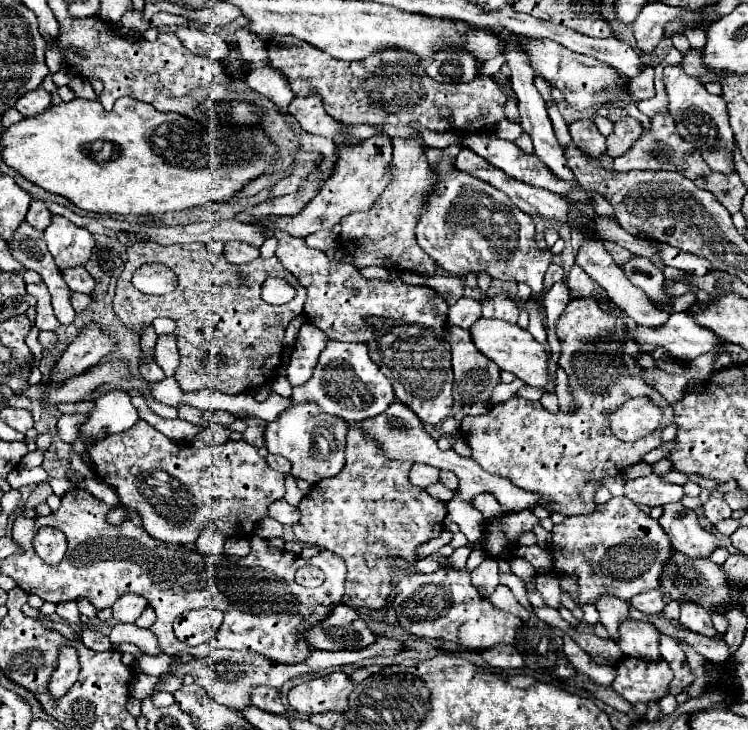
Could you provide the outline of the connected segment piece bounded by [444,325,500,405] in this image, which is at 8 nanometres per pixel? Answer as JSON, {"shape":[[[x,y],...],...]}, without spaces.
{"shape":[[[448,325],[444,337],[446,337],[446,341],[450,343],[450,349],[452,349],[452,369],[454,369],[452,393],[454,393],[454,403],[464,405],[464,403],[472,403],[472,401],[488,401],[492,389],[500,383],[498,365],[492,365],[492,361],[488,361],[488,357],[484,357],[472,345],[470,331],[460,329],[456,325]]]}

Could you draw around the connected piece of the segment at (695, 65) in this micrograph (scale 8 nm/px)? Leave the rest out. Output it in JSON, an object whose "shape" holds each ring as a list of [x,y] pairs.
{"shape":[[[690,49],[688,55],[682,59],[682,69],[692,77],[700,77],[708,73],[708,69],[702,65],[702,53],[696,49]]]}

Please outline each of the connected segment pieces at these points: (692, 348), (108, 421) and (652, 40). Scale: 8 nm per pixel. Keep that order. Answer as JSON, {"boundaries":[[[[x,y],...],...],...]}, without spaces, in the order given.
{"boundaries":[[[[672,313],[660,329],[638,325],[634,331],[626,329],[626,335],[638,343],[640,353],[652,353],[662,347],[680,361],[692,361],[698,355],[720,347],[720,339],[706,327],[696,325],[688,313]]],[[[114,389],[94,399],[90,419],[82,427],[86,439],[108,437],[110,433],[122,433],[138,421],[138,411],[130,403],[130,395],[124,389]]],[[[650,1],[648,5],[644,5],[644,9],[640,11],[640,15],[636,17],[636,21],[632,23],[634,29],[634,39],[636,39],[636,47],[642,53],[654,53],[656,45],[662,39],[666,21],[674,19],[674,17],[682,17],[688,23],[696,23],[698,13],[688,11],[688,9],[676,9],[676,7],[668,7],[662,1]]]]}

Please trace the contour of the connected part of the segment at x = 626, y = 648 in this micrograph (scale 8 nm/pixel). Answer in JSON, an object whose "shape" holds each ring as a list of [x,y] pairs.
{"shape":[[[626,619],[620,625],[620,649],[624,655],[630,657],[644,657],[644,659],[656,659],[660,661],[660,633],[650,623],[640,623],[634,619]]]}

